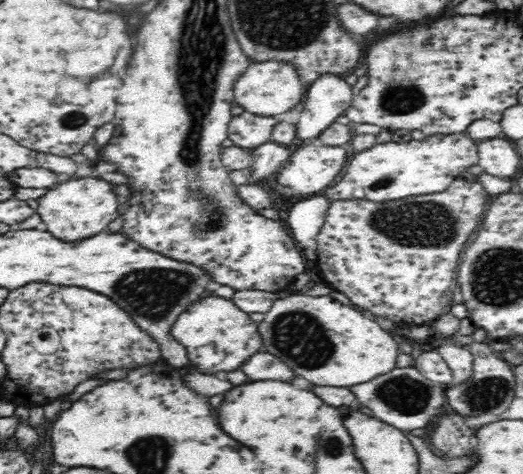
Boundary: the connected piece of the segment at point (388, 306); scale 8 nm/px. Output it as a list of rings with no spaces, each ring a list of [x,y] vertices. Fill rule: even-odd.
[[[456,178],[449,184],[446,190],[439,193],[406,197],[398,200],[386,201],[385,203],[375,203],[366,199],[346,199],[330,202],[324,225],[320,228],[317,238],[317,265],[315,269],[318,271],[318,276],[321,278],[322,282],[329,285],[332,290],[344,293],[358,309],[370,311],[370,314],[376,317],[380,316],[380,318],[386,318],[397,325],[404,324],[412,326],[423,323],[428,325],[430,323],[435,323],[444,312],[448,312],[452,305],[452,292],[457,280],[454,272],[456,272],[459,257],[465,245],[470,242],[475,230],[484,219],[484,212],[486,212],[486,206],[488,206],[491,196],[489,195],[488,198],[482,197],[483,192],[482,185],[478,181],[468,182],[468,180],[466,180],[466,182],[464,182],[461,178]]]

